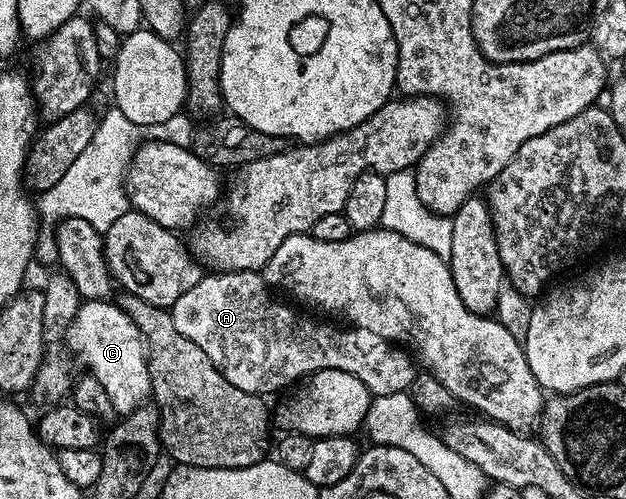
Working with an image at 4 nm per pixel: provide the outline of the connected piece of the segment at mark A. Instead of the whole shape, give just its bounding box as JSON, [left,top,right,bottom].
[169,271,416,397]

